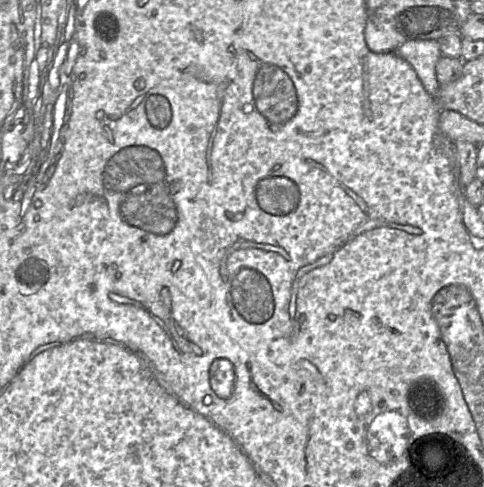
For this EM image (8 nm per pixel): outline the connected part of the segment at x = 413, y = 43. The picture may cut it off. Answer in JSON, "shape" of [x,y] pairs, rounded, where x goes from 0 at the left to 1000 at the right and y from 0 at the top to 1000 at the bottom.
{"shape":[[[845,82],[812,107],[847,129],[878,185],[901,201],[909,179],[901,158],[901,131],[913,115],[907,86]]]}

